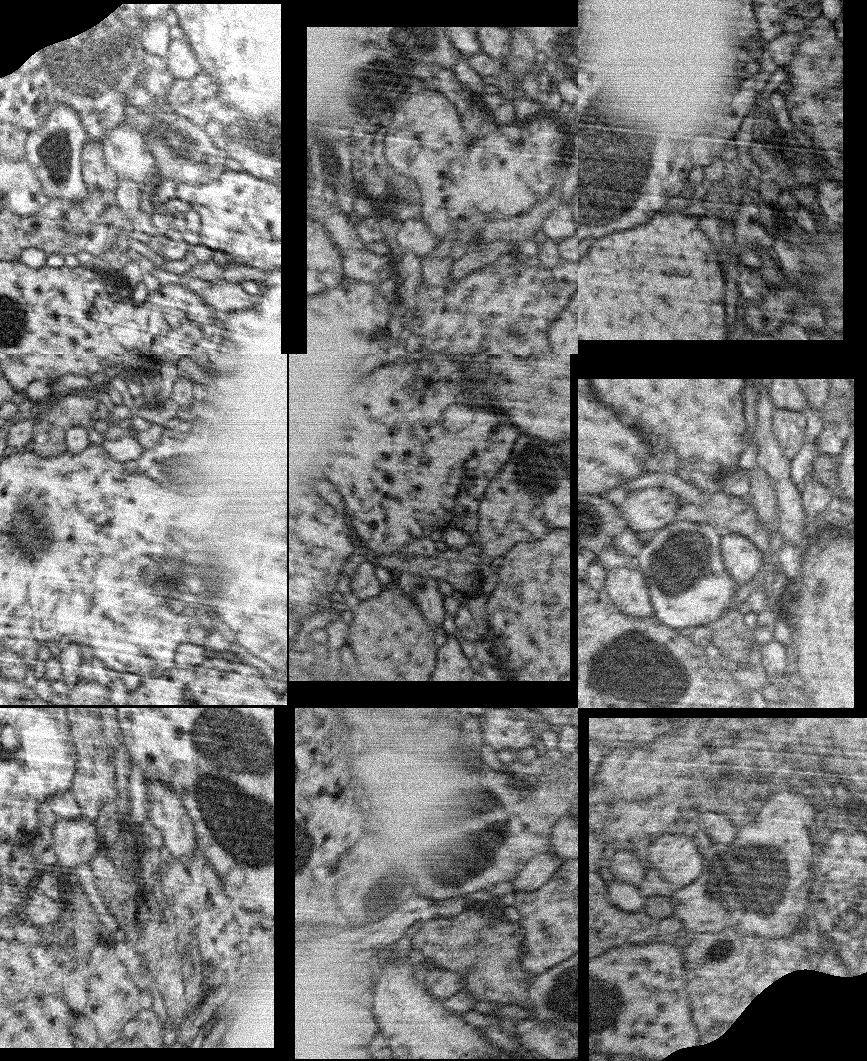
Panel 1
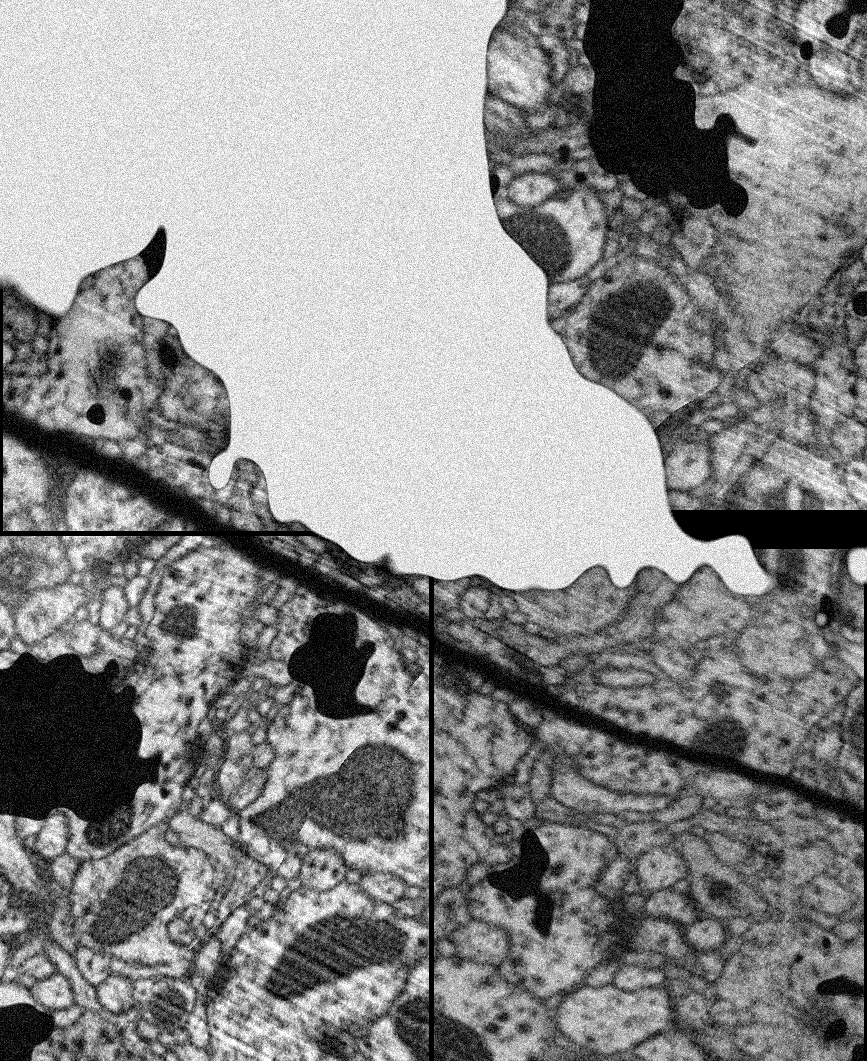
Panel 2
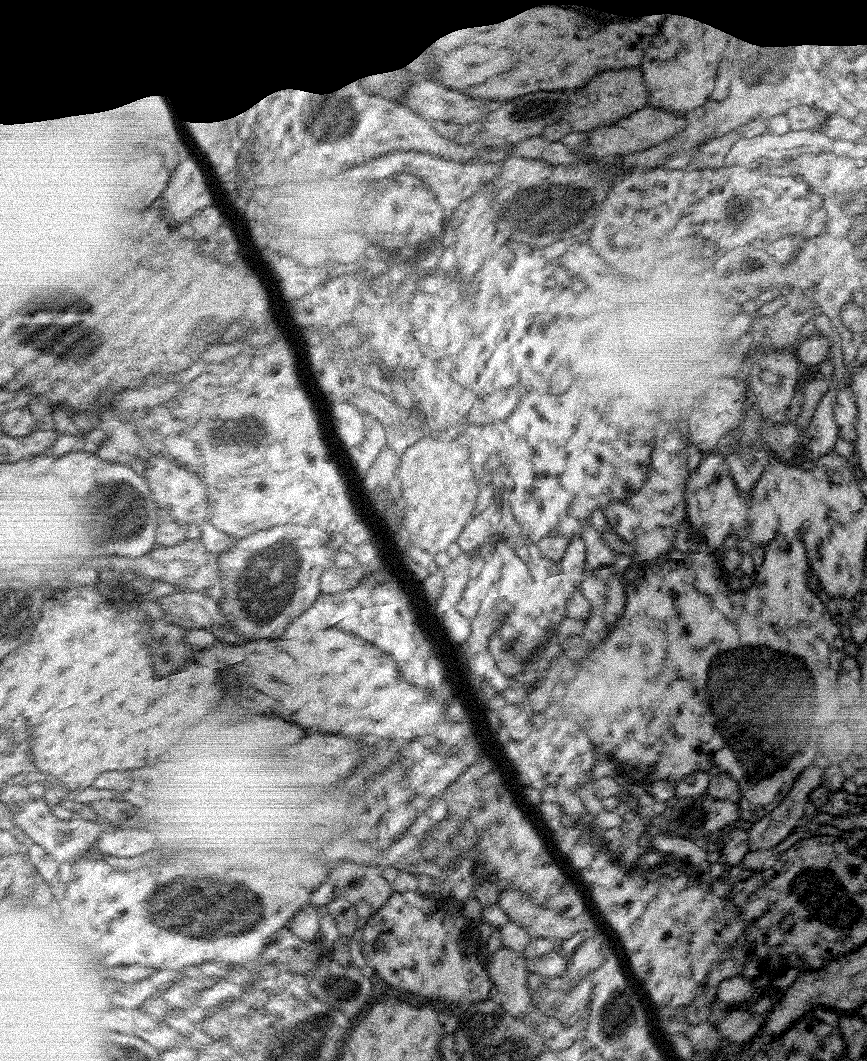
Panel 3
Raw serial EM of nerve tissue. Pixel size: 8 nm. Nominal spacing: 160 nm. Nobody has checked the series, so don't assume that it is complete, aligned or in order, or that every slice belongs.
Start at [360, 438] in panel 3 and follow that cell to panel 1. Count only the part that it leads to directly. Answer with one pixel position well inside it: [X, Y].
[502, 729]

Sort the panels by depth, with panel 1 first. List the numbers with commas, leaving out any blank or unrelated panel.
1, 2, 3

